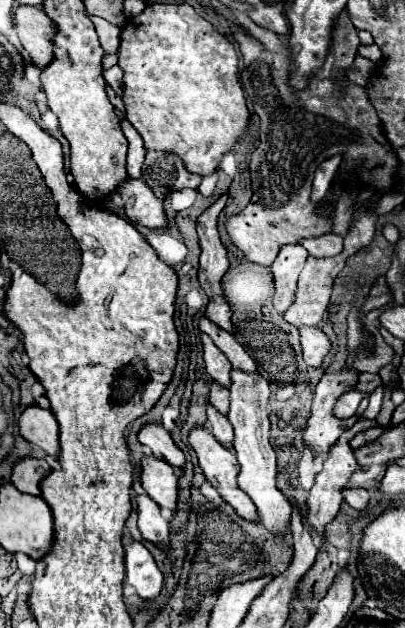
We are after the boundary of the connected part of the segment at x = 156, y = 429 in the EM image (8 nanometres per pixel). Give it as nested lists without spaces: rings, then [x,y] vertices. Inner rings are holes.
[[[146,424],[140,434],[138,434],[138,440],[148,448],[152,450],[152,454],[158,458],[158,460],[164,460],[168,462],[170,466],[182,470],[184,464],[186,464],[186,456],[184,452],[174,444],[170,432],[162,426],[162,424]]]

